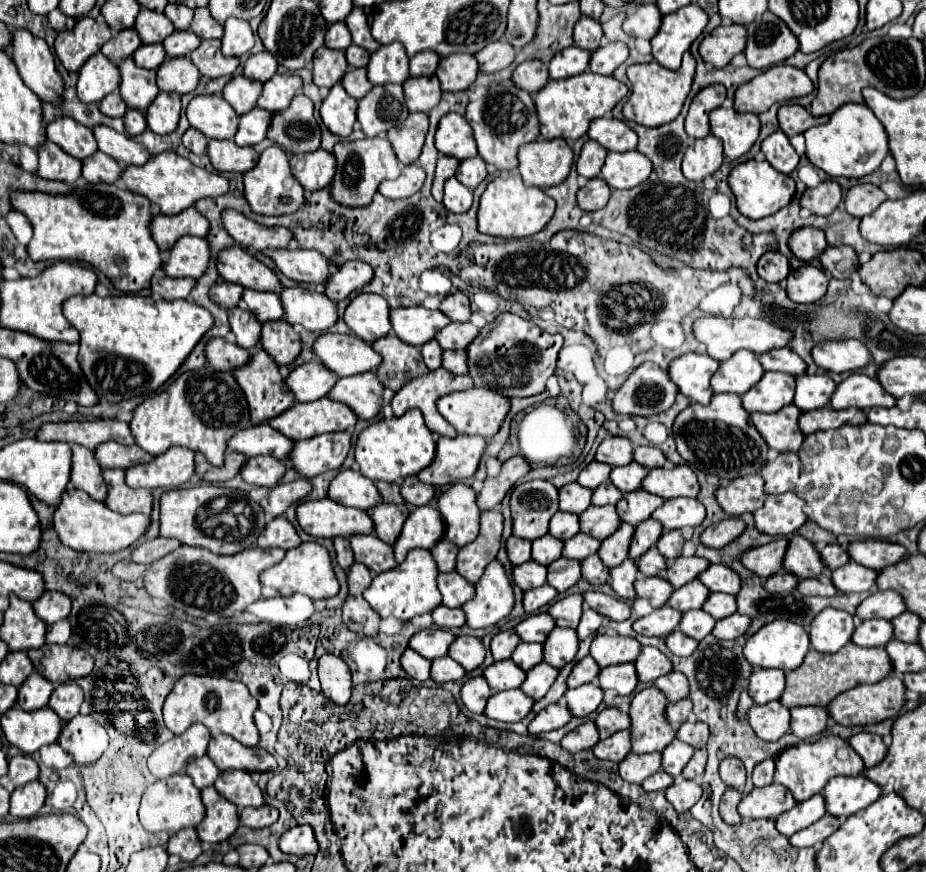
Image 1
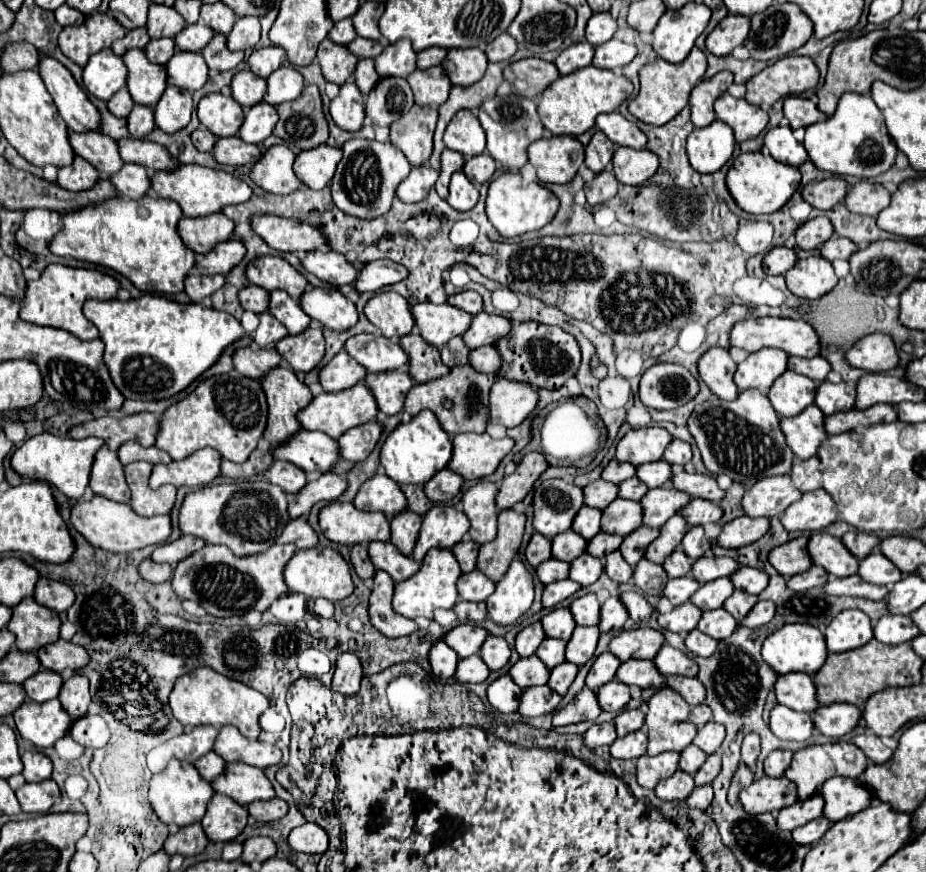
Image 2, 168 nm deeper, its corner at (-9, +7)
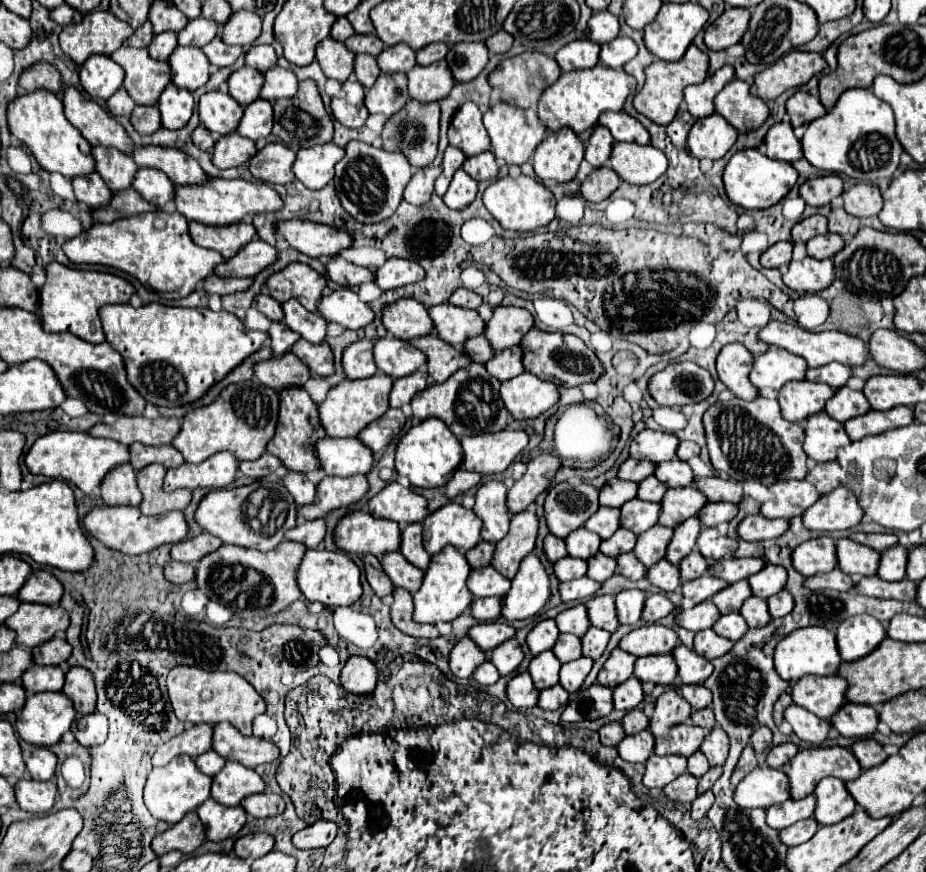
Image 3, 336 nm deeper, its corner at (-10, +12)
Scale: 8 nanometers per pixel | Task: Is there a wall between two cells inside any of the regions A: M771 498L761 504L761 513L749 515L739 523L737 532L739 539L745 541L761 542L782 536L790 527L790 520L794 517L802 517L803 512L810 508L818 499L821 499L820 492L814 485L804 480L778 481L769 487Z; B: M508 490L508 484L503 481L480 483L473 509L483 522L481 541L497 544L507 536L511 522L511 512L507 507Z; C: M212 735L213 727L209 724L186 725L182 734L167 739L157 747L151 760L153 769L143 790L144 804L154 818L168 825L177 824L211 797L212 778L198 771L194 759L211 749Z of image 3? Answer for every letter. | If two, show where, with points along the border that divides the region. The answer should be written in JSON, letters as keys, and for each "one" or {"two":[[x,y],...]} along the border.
{"A":{"two":[[761,512],[768,518],[785,518],[789,520]]},"B":"one","C":{"two":[[193,759],[186,753],[181,753],[173,757],[165,765],[153,767]]}}

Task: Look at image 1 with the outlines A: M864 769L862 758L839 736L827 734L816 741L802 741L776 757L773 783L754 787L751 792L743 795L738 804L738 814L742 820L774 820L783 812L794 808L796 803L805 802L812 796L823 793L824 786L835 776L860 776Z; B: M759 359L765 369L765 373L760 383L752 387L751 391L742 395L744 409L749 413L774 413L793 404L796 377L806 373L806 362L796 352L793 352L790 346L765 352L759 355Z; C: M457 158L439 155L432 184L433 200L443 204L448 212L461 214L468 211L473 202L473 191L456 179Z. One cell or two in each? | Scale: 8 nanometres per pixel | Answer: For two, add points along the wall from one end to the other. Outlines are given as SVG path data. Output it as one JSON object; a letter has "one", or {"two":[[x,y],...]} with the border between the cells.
{"A":{"two":[[773,783],[783,785],[796,802]]},"B":{"two":[[765,371],[777,370],[795,377]]},"C":{"two":[[454,177],[451,176],[443,184],[442,203]]}}

